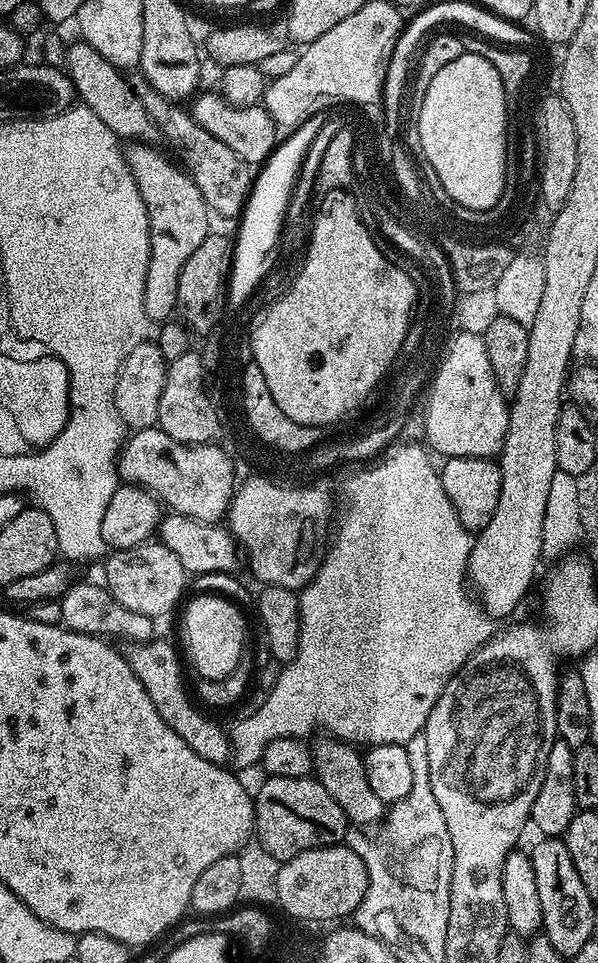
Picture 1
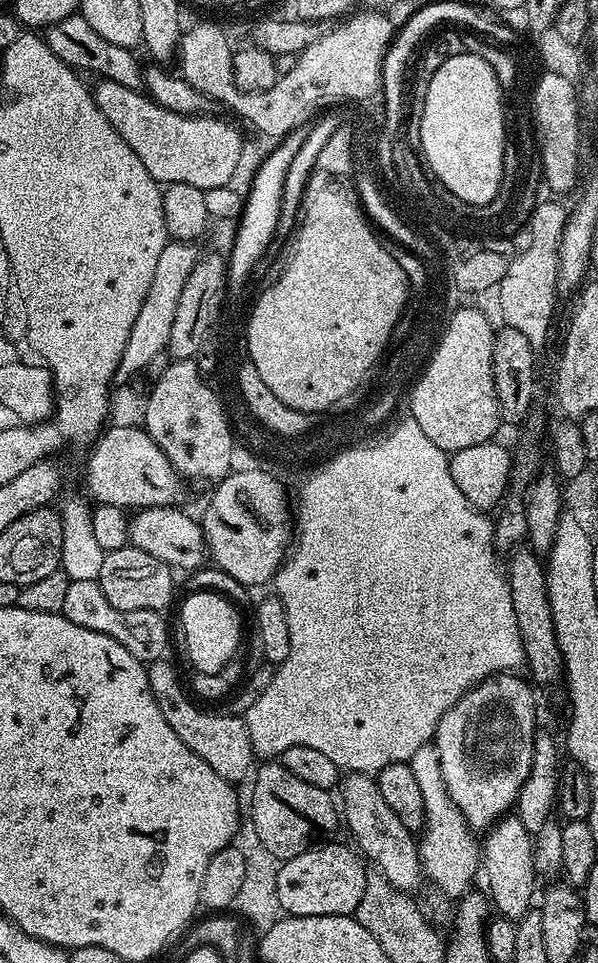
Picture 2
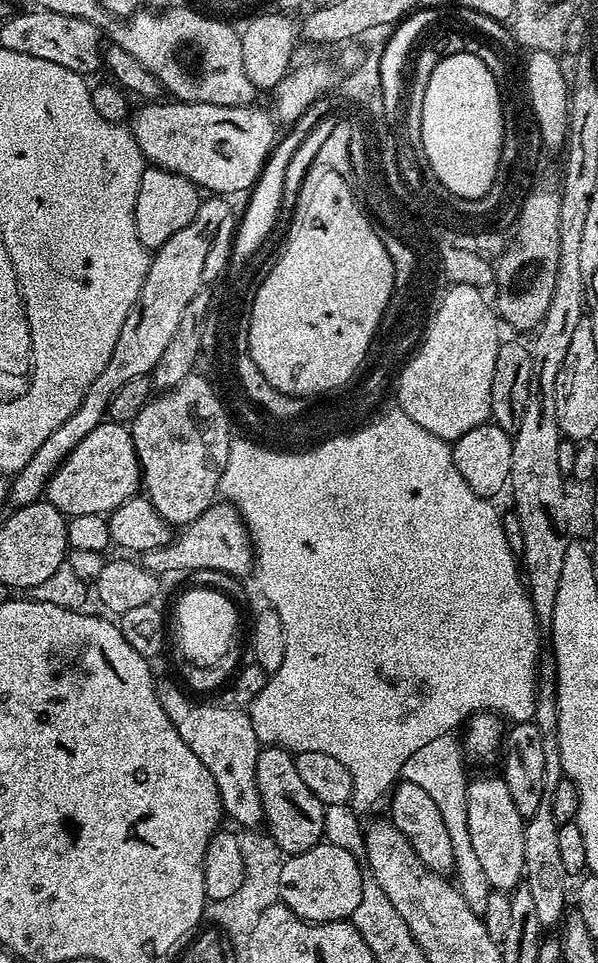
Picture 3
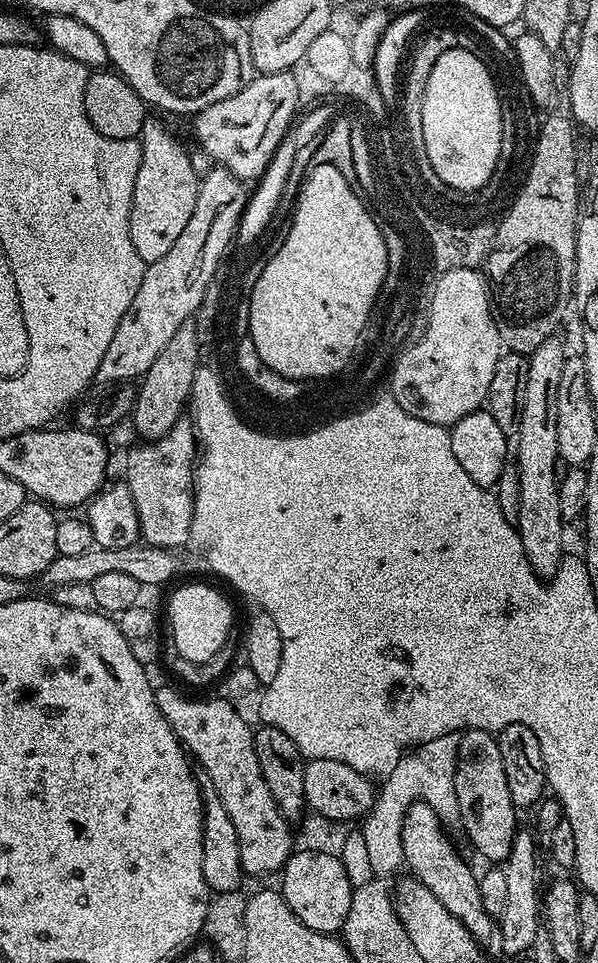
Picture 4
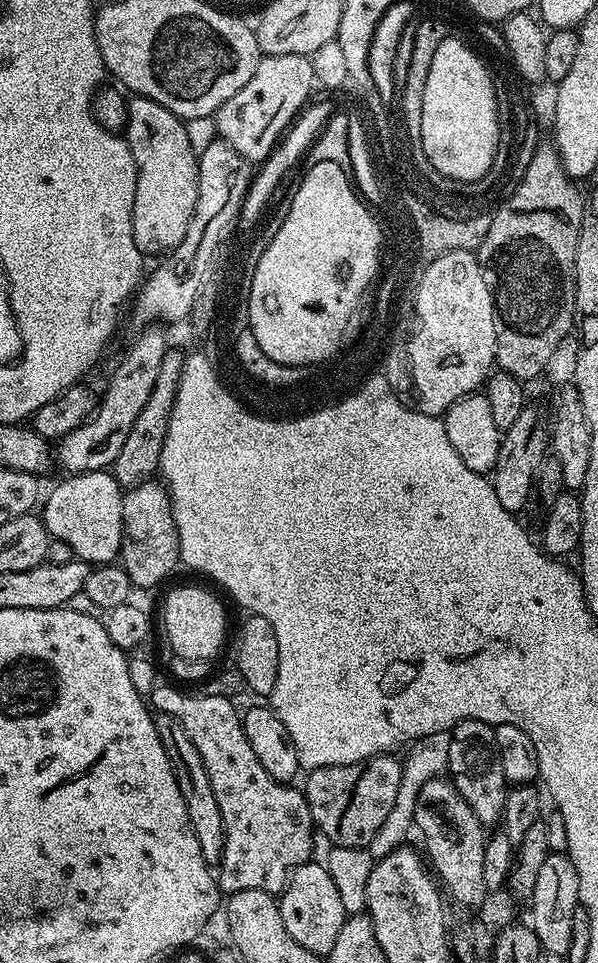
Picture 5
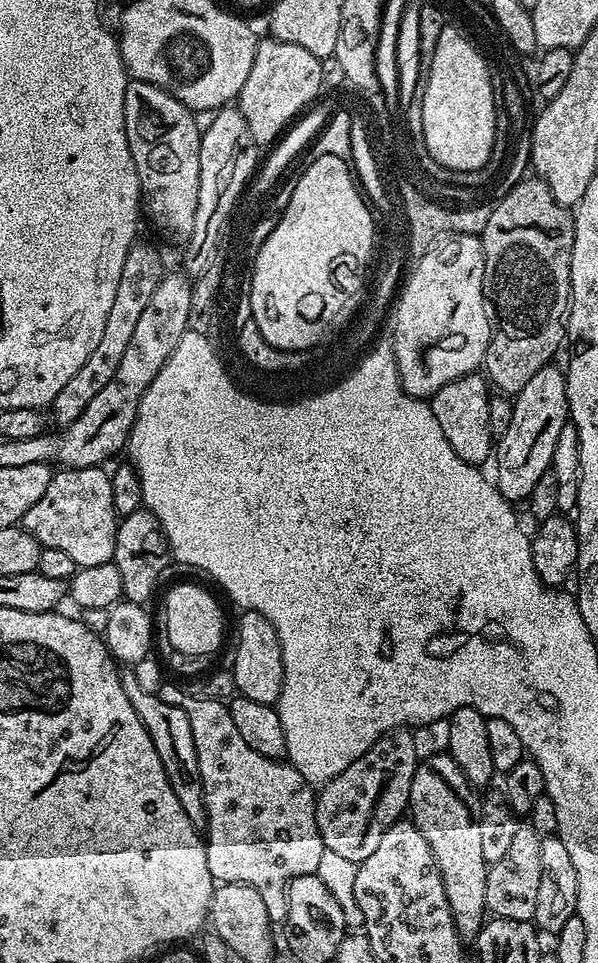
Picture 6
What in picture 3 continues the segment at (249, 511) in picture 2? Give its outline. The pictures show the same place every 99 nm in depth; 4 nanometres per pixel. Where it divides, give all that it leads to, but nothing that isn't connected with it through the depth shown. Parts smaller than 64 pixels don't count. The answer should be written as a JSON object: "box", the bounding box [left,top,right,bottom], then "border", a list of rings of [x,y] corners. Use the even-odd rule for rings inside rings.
{"box":[142,502,254,576],"border":[[[214,502],[206,511],[183,529],[166,546],[143,553],[142,563],[151,572],[196,572],[199,568],[209,568],[212,572],[229,572],[232,576],[244,576],[253,571],[254,549],[248,525],[240,517],[235,504]]]}

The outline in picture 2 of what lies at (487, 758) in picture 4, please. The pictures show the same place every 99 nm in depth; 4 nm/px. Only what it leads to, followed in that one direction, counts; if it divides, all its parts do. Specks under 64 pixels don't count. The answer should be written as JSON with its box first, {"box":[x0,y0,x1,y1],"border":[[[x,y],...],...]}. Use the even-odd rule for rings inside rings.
{"box":[482,814,538,921],"border":[[[515,814],[505,815],[483,833],[482,880],[488,883],[486,895],[491,907],[496,908],[505,920],[517,921],[533,907],[532,895],[536,892],[538,875],[534,864],[533,833],[522,826]]]}

